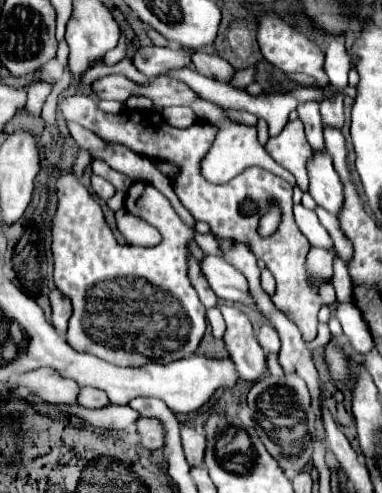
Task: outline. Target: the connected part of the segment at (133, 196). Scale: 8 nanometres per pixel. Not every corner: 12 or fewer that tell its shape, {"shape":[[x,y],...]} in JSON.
{"shape":[[71,171],[55,181],[67,343],[123,367],[195,353],[207,325],[193,237],[145,181],[125,209],[157,247],[117,243]]}

